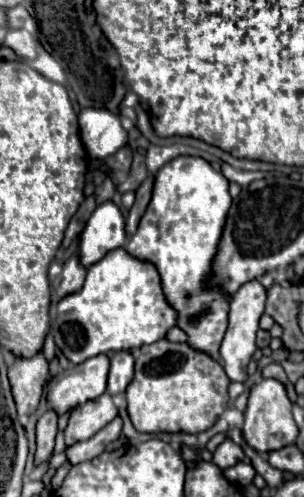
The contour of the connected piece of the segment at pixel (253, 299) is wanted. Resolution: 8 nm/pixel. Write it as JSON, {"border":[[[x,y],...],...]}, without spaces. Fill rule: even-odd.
{"border":[[[252,279],[248,283],[244,283],[232,297],[230,325],[228,325],[228,331],[224,335],[222,347],[220,347],[224,371],[232,381],[244,383],[248,379],[246,367],[248,367],[248,361],[252,359],[254,351],[256,351],[256,331],[258,331],[258,321],[260,321],[260,317],[264,313],[264,303],[266,303],[266,289],[258,279]]]}

